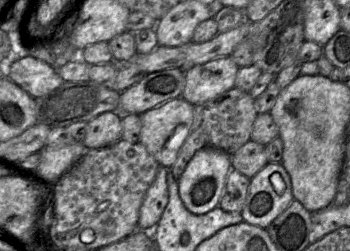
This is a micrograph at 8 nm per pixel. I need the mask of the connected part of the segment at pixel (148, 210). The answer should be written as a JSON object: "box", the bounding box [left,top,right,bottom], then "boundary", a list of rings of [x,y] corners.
{"box":[138,166,168,231],"boundary":[[[160,166],[140,208],[138,229],[152,231],[168,204],[167,168]]]}

